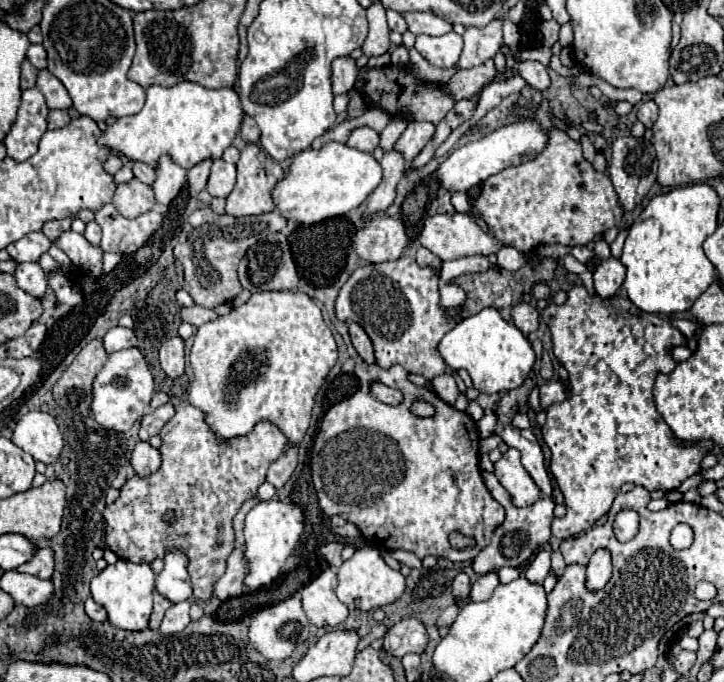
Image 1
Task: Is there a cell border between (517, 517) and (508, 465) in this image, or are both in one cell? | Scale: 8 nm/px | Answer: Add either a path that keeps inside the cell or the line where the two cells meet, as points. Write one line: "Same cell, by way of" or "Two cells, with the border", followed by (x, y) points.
Two cells, with the border (494, 474), (501, 483), (501, 486), (510, 494), (511, 502), (515, 506), (532, 506), (542, 497)

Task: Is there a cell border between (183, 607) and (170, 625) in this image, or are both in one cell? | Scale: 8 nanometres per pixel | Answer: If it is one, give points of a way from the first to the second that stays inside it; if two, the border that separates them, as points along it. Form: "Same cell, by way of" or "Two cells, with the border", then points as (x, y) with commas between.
Same cell, by way of (177, 617)

